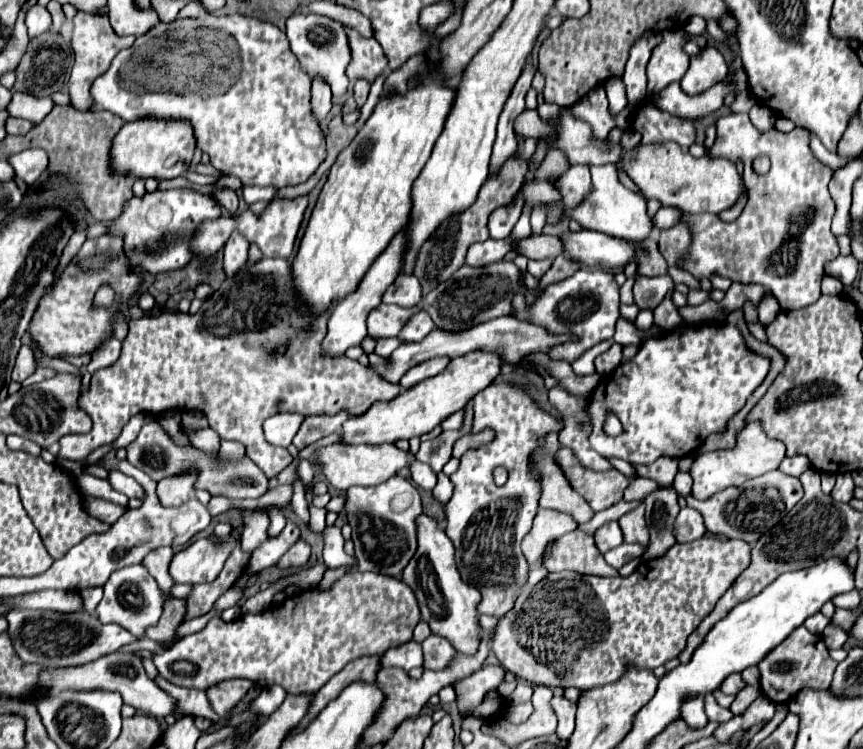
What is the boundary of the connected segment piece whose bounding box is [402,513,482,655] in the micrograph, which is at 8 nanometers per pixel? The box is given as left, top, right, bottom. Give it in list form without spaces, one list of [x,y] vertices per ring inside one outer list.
[[[426,513],[418,515],[416,533],[418,533],[418,549],[410,559],[410,563],[406,565],[402,579],[404,583],[408,583],[408,587],[412,587],[422,611],[422,619],[430,625],[432,633],[446,637],[460,653],[466,655],[476,653],[478,643],[482,639],[478,623],[480,615],[476,611],[476,605],[480,601],[480,591],[476,591],[476,587],[468,587],[468,583],[460,579],[454,561],[452,541],[448,539],[446,531],[438,527],[434,517],[428,517]]]

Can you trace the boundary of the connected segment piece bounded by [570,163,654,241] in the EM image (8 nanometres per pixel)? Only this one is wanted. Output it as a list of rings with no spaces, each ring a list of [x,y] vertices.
[[[606,163],[604,167],[590,167],[590,173],[594,183],[592,193],[580,207],[570,211],[572,219],[576,219],[584,229],[608,233],[630,241],[644,241],[646,237],[650,237],[650,233],[654,231],[654,219],[648,215],[646,199],[642,195],[632,193],[618,181],[616,167],[612,167],[612,163]]]

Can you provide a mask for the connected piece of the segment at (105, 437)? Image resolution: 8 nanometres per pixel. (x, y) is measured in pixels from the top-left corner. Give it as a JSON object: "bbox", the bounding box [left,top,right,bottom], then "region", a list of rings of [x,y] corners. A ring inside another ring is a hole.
{"bbox":[56,257,402,479],"region":[[[264,257],[260,263],[250,265],[250,267],[248,267],[248,273],[242,271],[242,273],[238,273],[236,277],[226,279],[226,281],[220,285],[220,289],[214,291],[214,293],[204,301],[202,309],[200,309],[198,313],[194,313],[194,315],[182,313],[182,311],[164,311],[160,317],[132,319],[132,321],[130,321],[130,331],[128,331],[126,339],[122,341],[122,353],[120,353],[118,361],[116,361],[114,365],[110,365],[110,367],[98,369],[98,371],[92,375],[92,381],[90,381],[90,387],[86,389],[86,393],[82,393],[82,397],[78,399],[80,407],[92,417],[92,423],[94,423],[94,425],[92,425],[92,431],[83,435],[72,434],[62,437],[59,440],[60,451],[58,451],[58,455],[56,455],[56,461],[58,461],[58,463],[60,463],[60,461],[84,461],[84,459],[88,457],[88,453],[94,451],[96,447],[106,445],[106,443],[112,443],[112,441],[120,435],[120,431],[122,431],[122,427],[128,423],[128,419],[130,419],[132,415],[136,415],[136,413],[160,415],[160,413],[164,413],[164,411],[168,411],[168,409],[176,409],[176,411],[202,411],[202,413],[208,417],[210,427],[212,427],[222,439],[230,439],[230,441],[240,441],[240,443],[244,443],[248,457],[264,471],[264,475],[266,475],[268,479],[274,479],[282,469],[286,469],[286,467],[292,463],[292,457],[290,457],[290,453],[288,453],[284,447],[274,447],[274,445],[270,445],[270,443],[266,441],[264,431],[262,431],[264,419],[268,419],[268,417],[272,417],[272,415],[276,415],[276,413],[286,413],[286,411],[304,413],[304,415],[322,415],[322,413],[334,415],[334,413],[338,413],[340,409],[348,409],[350,415],[360,415],[360,413],[368,411],[368,407],[370,407],[372,403],[376,403],[376,401],[394,399],[394,397],[400,393],[400,389],[402,389],[398,383],[388,383],[386,379],[380,379],[380,375],[376,375],[376,371],[374,371],[372,367],[364,367],[364,365],[360,365],[358,361],[352,361],[352,359],[348,359],[348,357],[340,357],[340,359],[338,359],[338,357],[324,357],[320,343],[322,343],[322,339],[324,339],[324,335],[326,335],[326,321],[328,321],[328,315],[330,315],[330,311],[326,311],[326,315],[320,315],[318,321],[314,321],[314,323],[308,327],[308,331],[302,331],[302,329],[306,327],[306,321],[308,321],[308,319],[304,317],[304,311],[302,311],[300,301],[298,301],[298,297],[296,297],[296,293],[294,293],[294,287],[292,287],[290,263],[288,263],[286,259],[266,259],[266,257]],[[284,341],[292,341],[292,343],[288,345],[288,351],[286,351],[282,357],[272,357],[272,359],[270,359],[270,357],[268,357],[268,349],[274,347],[274,345],[278,345],[278,343],[284,343]]]}

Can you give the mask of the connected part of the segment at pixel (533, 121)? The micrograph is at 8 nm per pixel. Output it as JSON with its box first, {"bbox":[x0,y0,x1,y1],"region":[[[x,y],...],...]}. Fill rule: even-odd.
{"bbox":[514,109,552,139],"region":[[[524,109],[514,121],[514,129],[524,137],[536,137],[536,139],[542,139],[548,133],[552,133],[552,127],[540,119],[536,109]]]}

